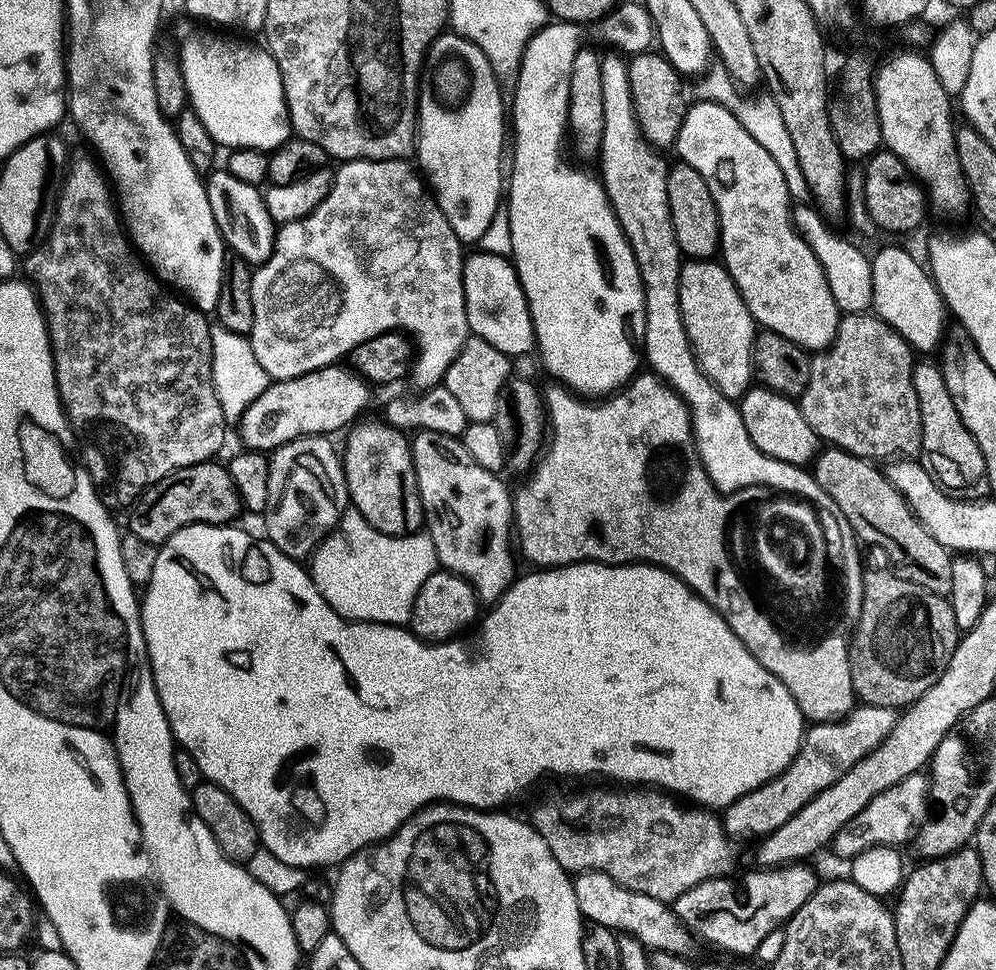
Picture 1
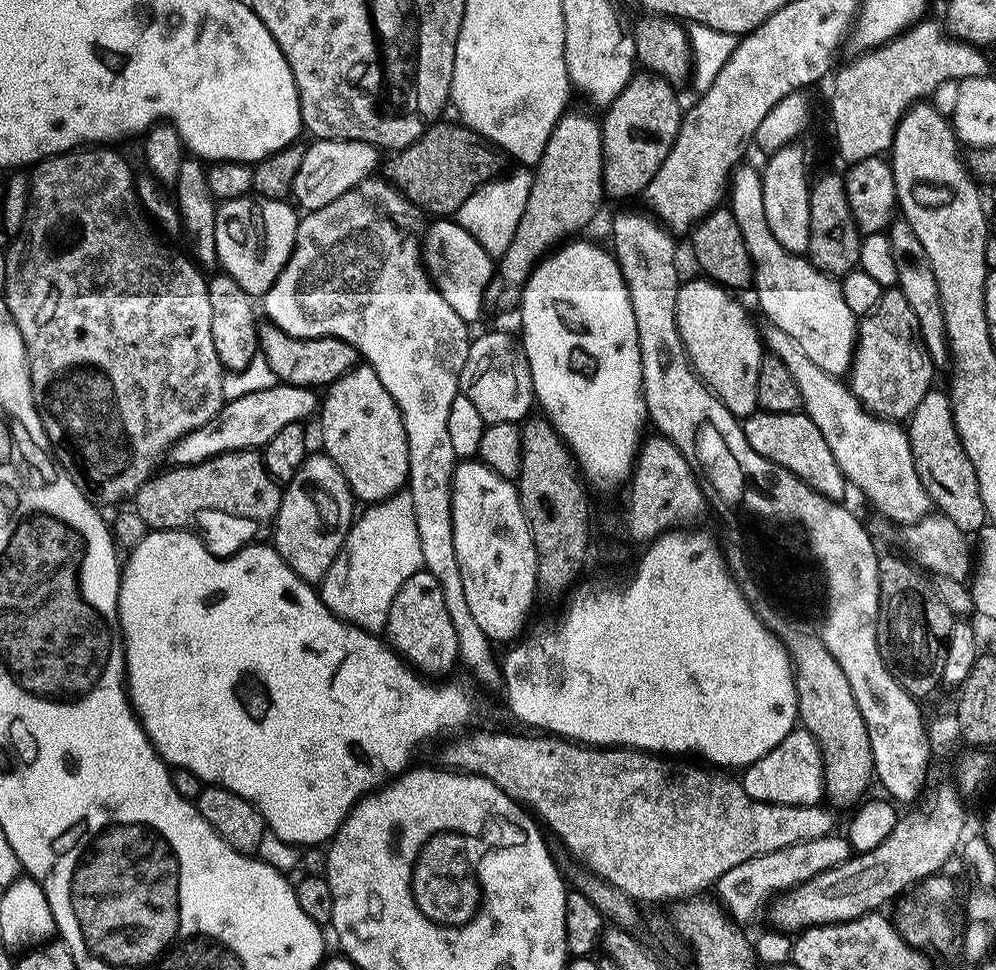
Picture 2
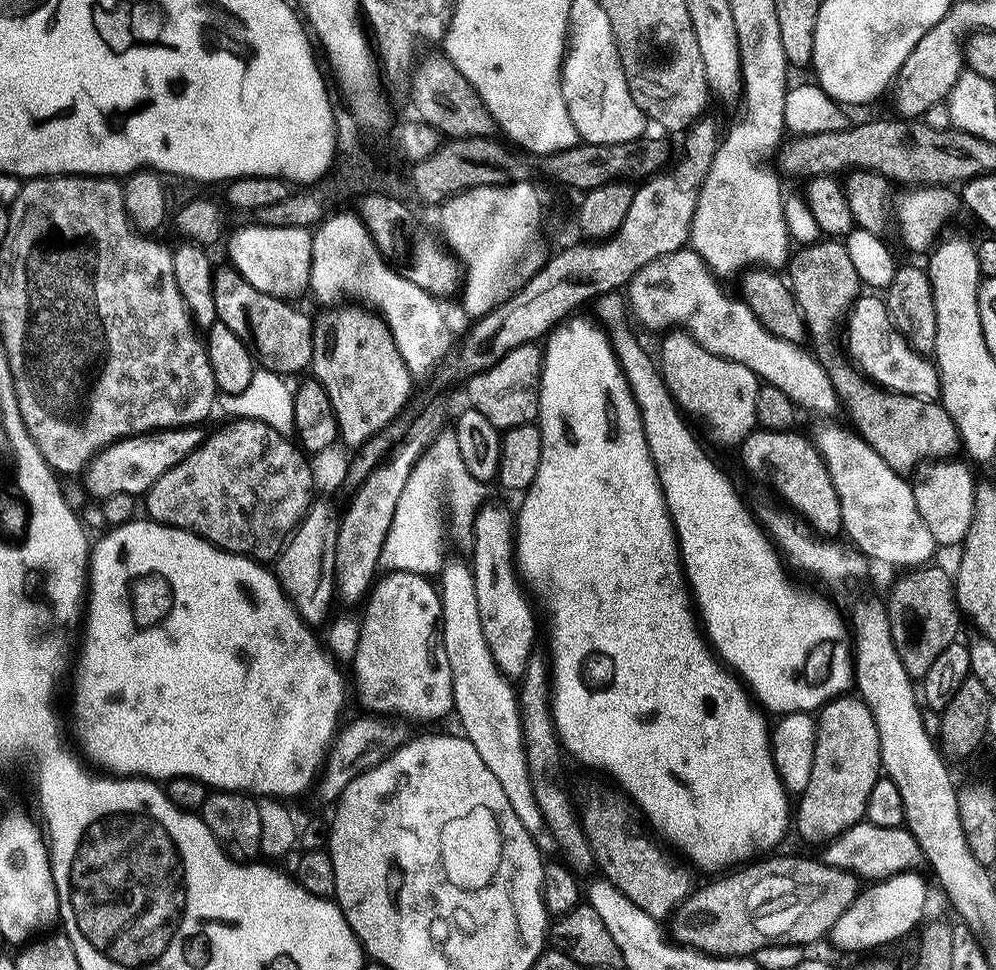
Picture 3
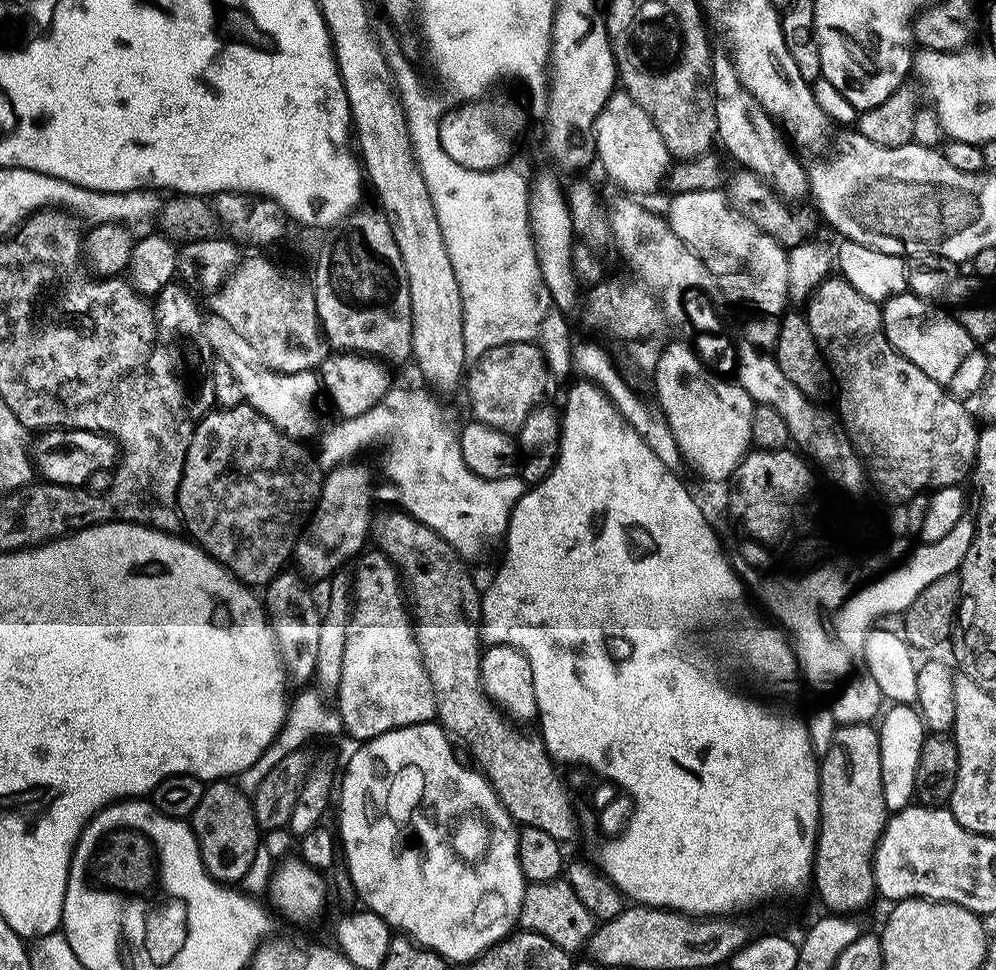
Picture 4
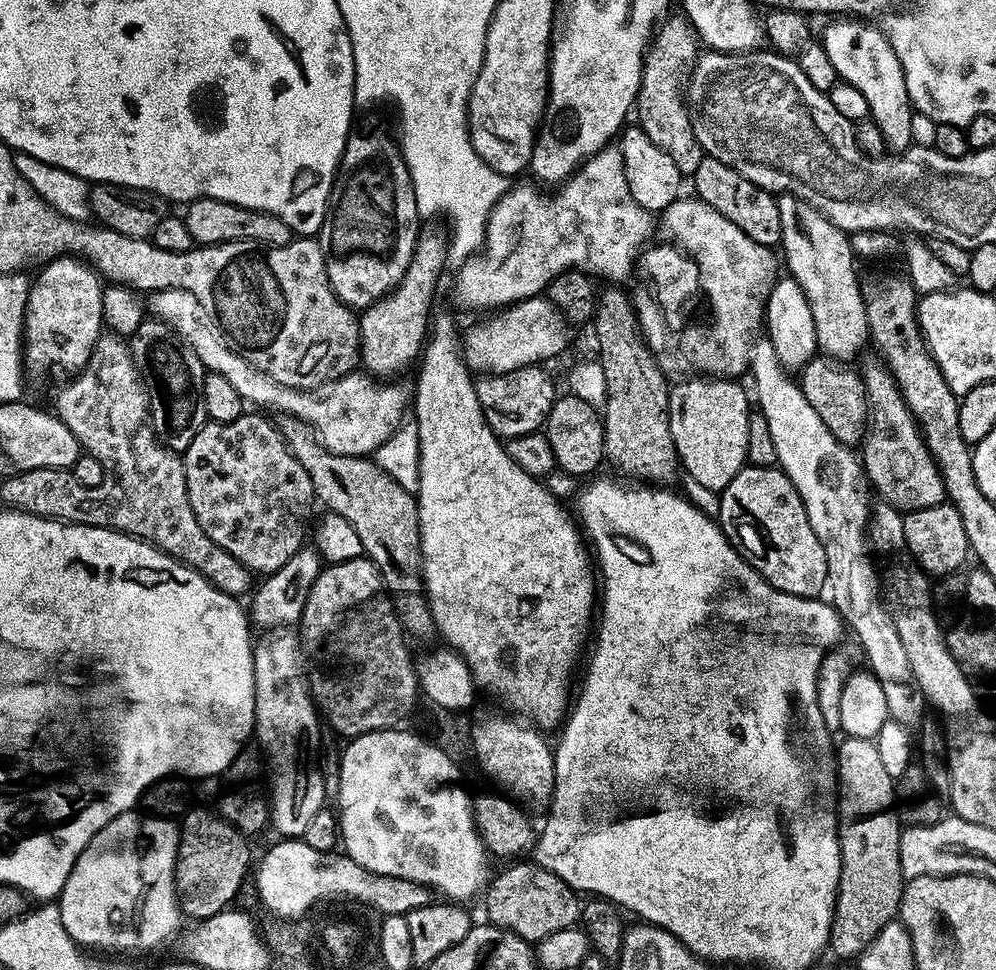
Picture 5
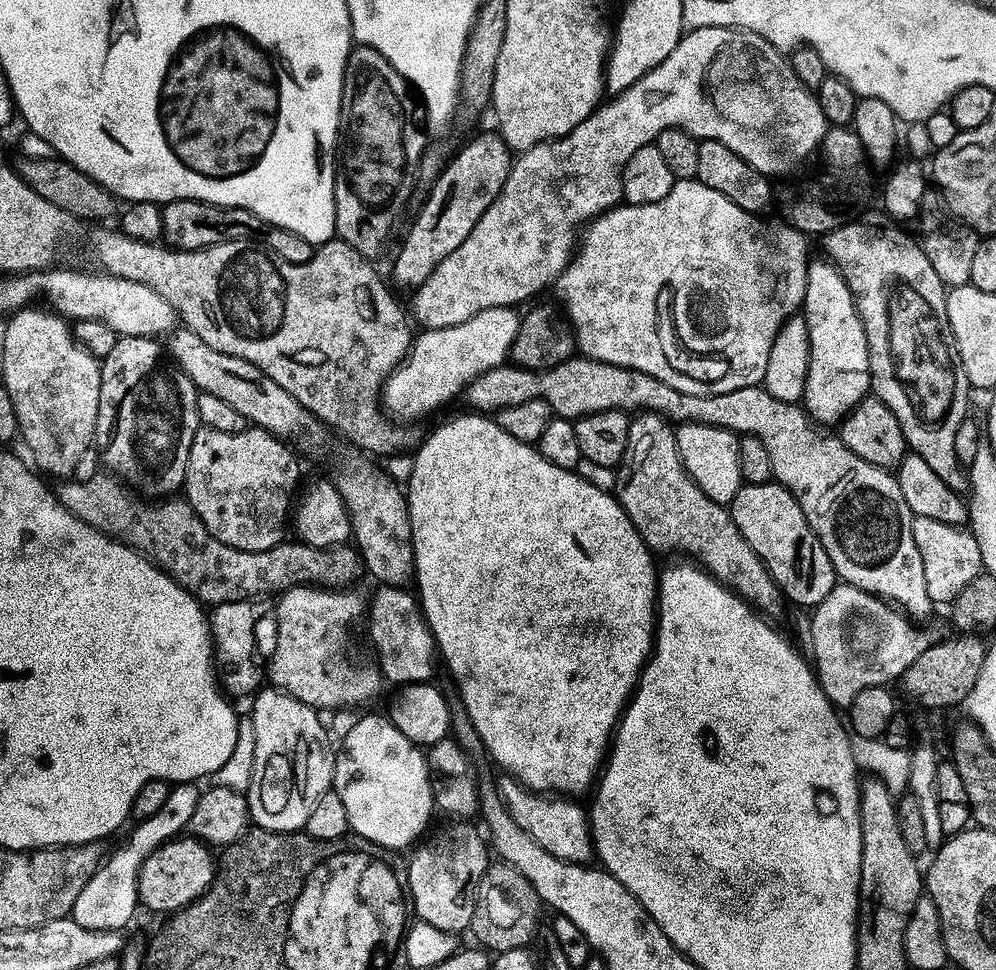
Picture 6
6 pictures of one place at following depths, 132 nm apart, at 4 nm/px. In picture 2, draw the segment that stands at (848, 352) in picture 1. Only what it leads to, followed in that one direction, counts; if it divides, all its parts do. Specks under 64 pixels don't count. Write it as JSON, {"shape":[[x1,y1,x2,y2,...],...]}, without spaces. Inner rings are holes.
{"shape":[[888,290,885,291,876,311,872,313,870,323,872,328,861,327,858,332,856,356,852,359,850,373,850,389,873,416,893,422,911,421,918,406,922,406,922,398,926,398,926,394,933,391,935,384,932,383,938,375,936,363,930,358,930,350,922,338,918,314,914,314,910,302,906,302,906,294,899,290]]}

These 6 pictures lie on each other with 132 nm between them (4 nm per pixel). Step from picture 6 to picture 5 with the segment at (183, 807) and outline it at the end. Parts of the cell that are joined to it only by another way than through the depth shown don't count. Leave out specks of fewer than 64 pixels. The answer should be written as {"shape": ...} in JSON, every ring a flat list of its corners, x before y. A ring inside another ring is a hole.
{"shape":[[133,810,114,818,92,839,90,846,86,846,58,901,62,922,72,941,81,949,128,952,131,948,141,948,144,952,152,952,181,931,182,909,180,895,176,892,176,859,180,853,181,829,172,824,175,823,171,819]]}

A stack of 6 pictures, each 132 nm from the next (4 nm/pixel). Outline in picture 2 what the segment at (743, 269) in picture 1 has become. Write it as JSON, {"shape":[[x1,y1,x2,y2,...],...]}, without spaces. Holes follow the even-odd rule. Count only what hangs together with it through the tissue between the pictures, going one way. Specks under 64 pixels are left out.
{"shape":[[737,167,730,180,730,211,738,218,738,226,742,226,742,238,746,238,746,246,750,250,752,267,754,269,754,293,760,299,760,308,771,327,781,328,802,350,806,350,810,362,826,374,844,378,851,373,852,359,856,356,856,341,858,339,858,318,846,306,844,285,839,279,822,274,813,266,812,261,804,256,791,256,782,246,778,246,778,238,770,234,770,226,766,222,766,202,764,201,764,177,752,168]]}

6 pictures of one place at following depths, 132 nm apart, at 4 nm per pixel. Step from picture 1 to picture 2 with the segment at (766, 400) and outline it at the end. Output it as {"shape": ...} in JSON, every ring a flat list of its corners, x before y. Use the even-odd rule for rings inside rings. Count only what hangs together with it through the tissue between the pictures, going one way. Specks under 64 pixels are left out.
{"shape":[[755,412,754,415,743,421,746,442,762,454,770,462,790,470,806,486,813,488,818,494,837,502,847,501,850,485,842,474,838,462,834,462,834,454,830,454,830,445,827,444,822,430,814,426,814,422,807,414,770,414,769,412]]}

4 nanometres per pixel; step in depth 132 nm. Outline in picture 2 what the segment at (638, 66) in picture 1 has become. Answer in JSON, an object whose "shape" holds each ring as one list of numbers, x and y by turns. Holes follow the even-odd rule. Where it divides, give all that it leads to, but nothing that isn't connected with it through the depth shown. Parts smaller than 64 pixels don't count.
{"shape":[[633,75,619,98,606,110,602,120,604,133,604,191,616,200,643,197,658,170,666,166,670,150,680,133,685,113,676,101,677,89,661,76]]}

